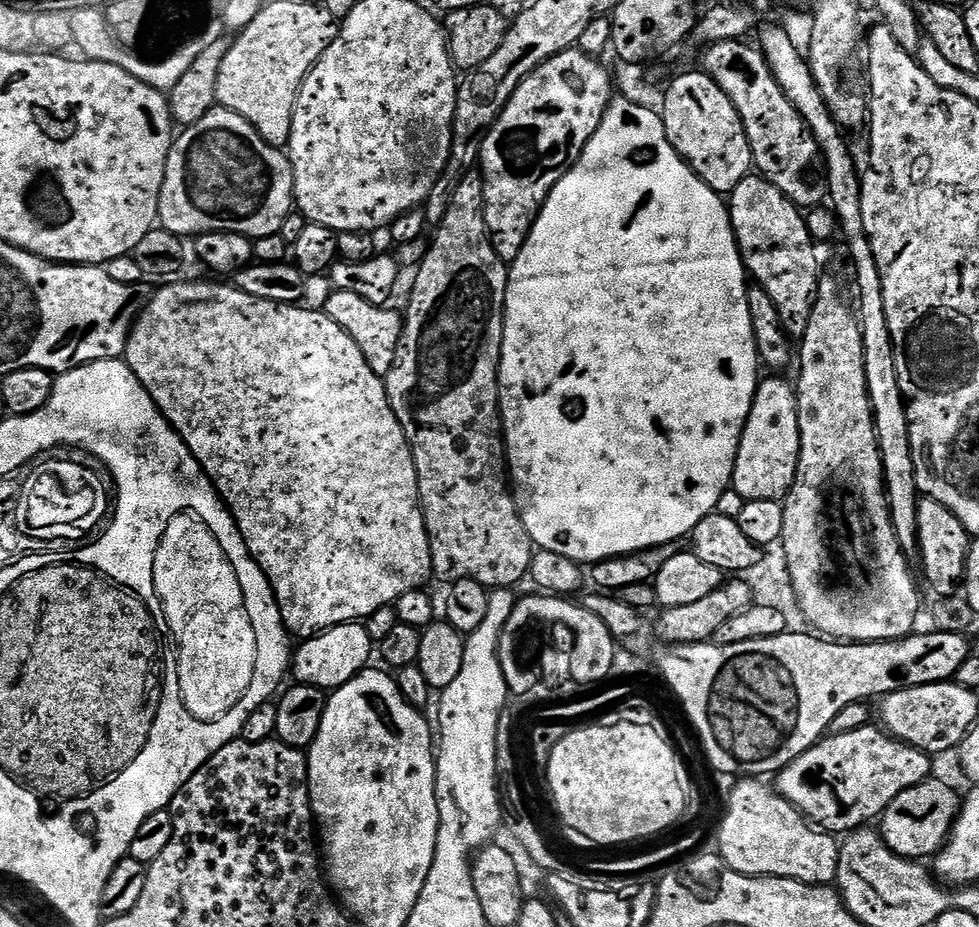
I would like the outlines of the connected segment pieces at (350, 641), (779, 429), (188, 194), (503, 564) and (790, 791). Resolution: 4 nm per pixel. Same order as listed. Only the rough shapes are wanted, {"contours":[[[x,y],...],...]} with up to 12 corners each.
{"contours":[[[360,622],[307,637],[290,672],[335,690],[369,667],[374,643]],[[761,379],[730,488],[779,500],[798,470],[796,390]],[[219,106],[173,139],[159,227],[253,242],[294,212],[287,155]],[[467,172],[415,269],[388,401],[435,579],[515,589],[509,265]],[[883,727],[825,735],[780,769],[805,820],[849,834],[934,772]]]}

